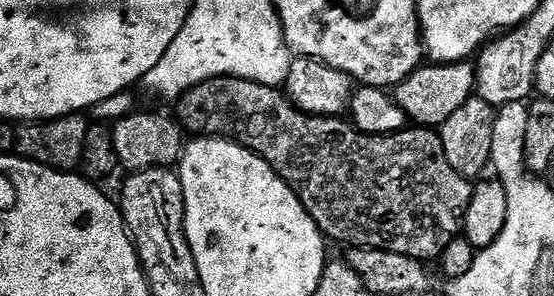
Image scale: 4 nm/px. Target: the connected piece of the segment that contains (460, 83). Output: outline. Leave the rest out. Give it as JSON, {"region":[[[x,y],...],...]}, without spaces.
{"region":[[[471,60],[420,65],[404,82],[393,87],[395,103],[416,127],[441,128],[445,120],[449,120],[449,116],[476,93],[475,67],[476,63]]]}

